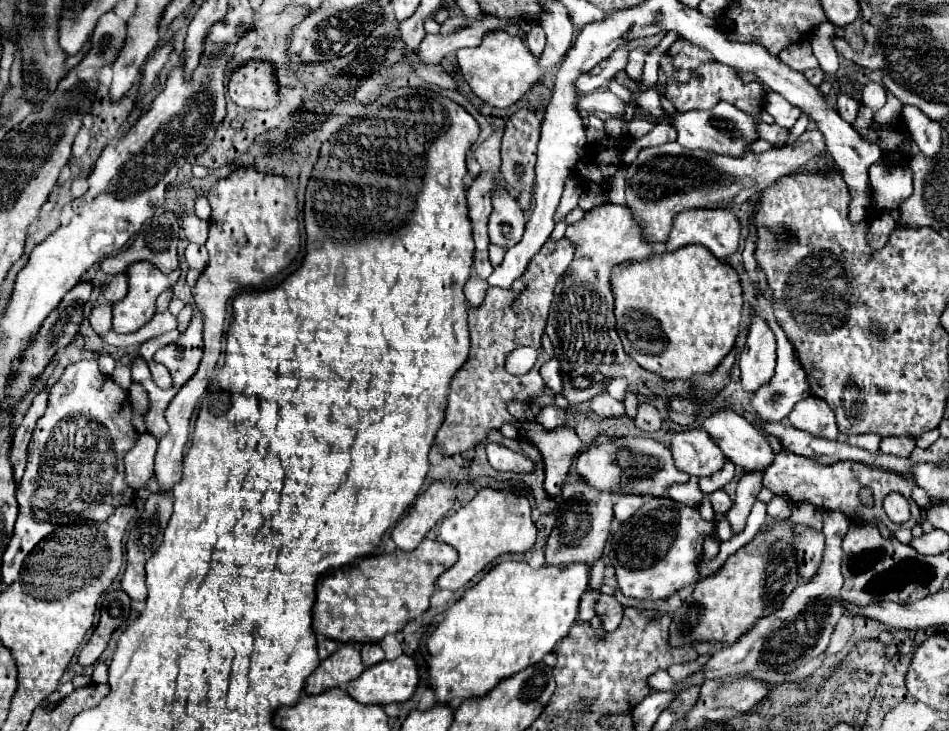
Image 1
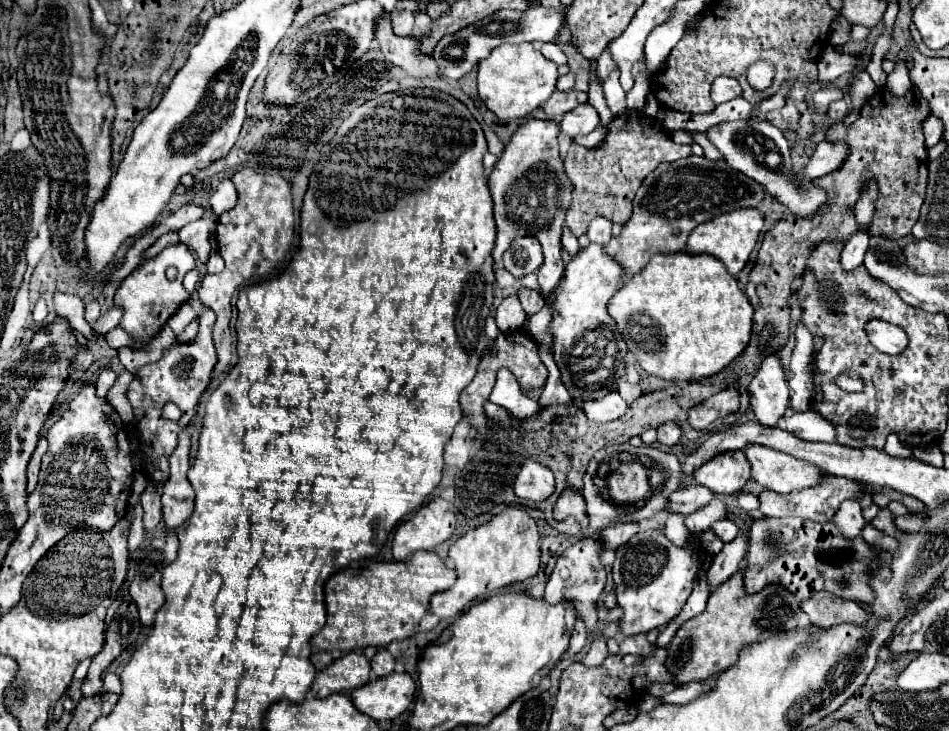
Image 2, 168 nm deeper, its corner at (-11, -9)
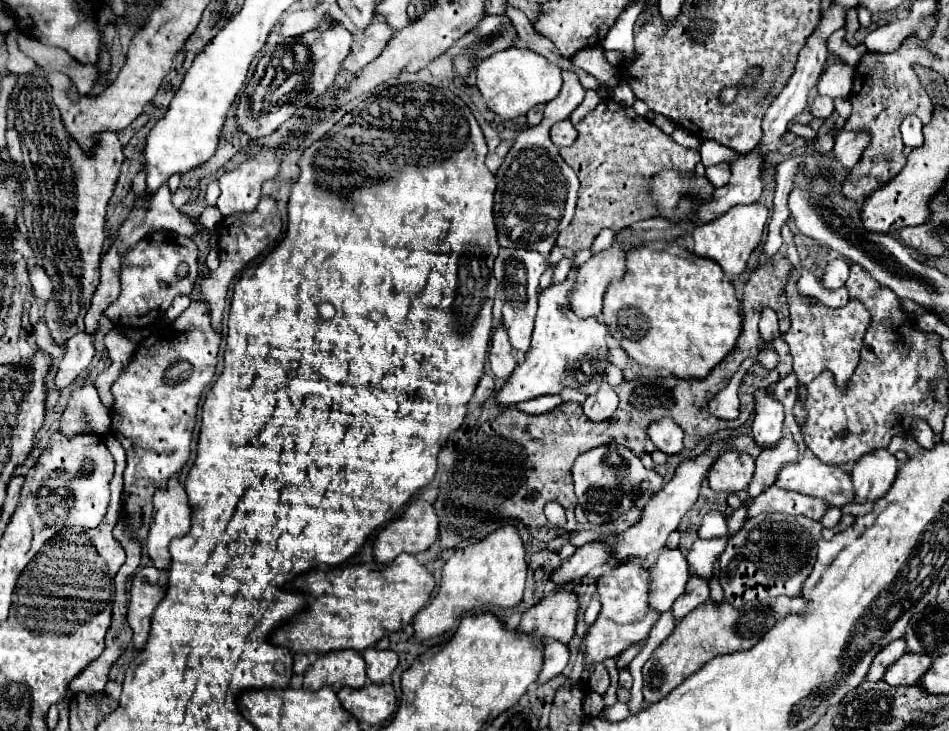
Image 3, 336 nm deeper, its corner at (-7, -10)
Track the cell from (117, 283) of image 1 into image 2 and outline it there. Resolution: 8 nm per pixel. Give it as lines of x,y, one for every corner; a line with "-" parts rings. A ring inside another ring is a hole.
114,304
106,314
102,314
102,318
92,326
92,330
96,334
108,334
110,330
114,330
120,324
120,320
122,320
122,308

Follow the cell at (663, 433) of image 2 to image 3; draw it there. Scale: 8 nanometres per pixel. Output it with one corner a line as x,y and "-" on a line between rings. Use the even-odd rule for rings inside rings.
664,417
664,419
652,421
652,425
648,425
646,433
652,439
652,443
656,445
656,449
666,455
676,455
684,449
684,445
682,445
684,431
680,429
680,425
674,419

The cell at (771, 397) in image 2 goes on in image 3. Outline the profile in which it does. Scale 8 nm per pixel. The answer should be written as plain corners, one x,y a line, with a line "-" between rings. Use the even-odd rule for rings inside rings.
756,391
756,413
752,421
752,435
762,449
772,449
780,443
782,421
784,421
782,405
768,391
766,393

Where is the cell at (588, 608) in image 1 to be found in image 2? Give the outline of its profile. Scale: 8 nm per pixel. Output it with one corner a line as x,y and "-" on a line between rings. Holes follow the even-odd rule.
576,620
576,628
572,630
572,640
568,646
568,656
574,656
576,652
580,652
584,648
588,640
588,628
584,624
584,620

